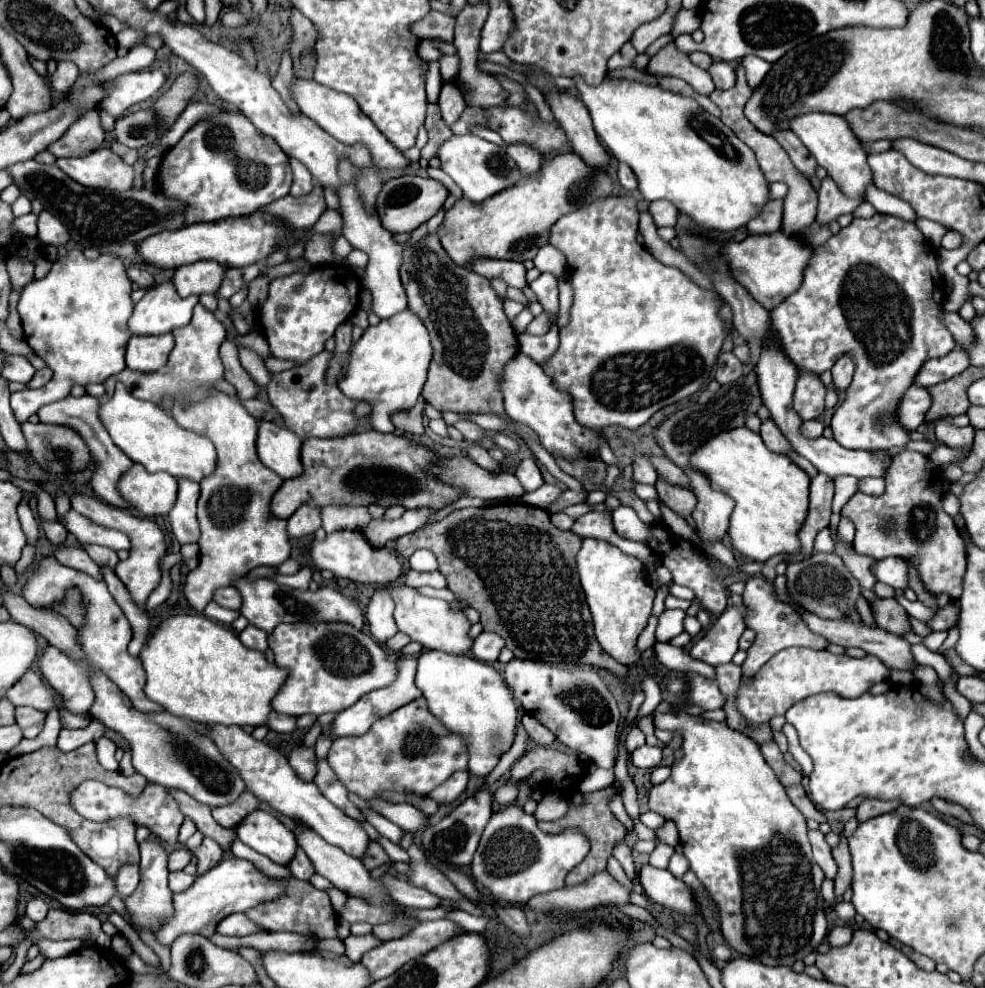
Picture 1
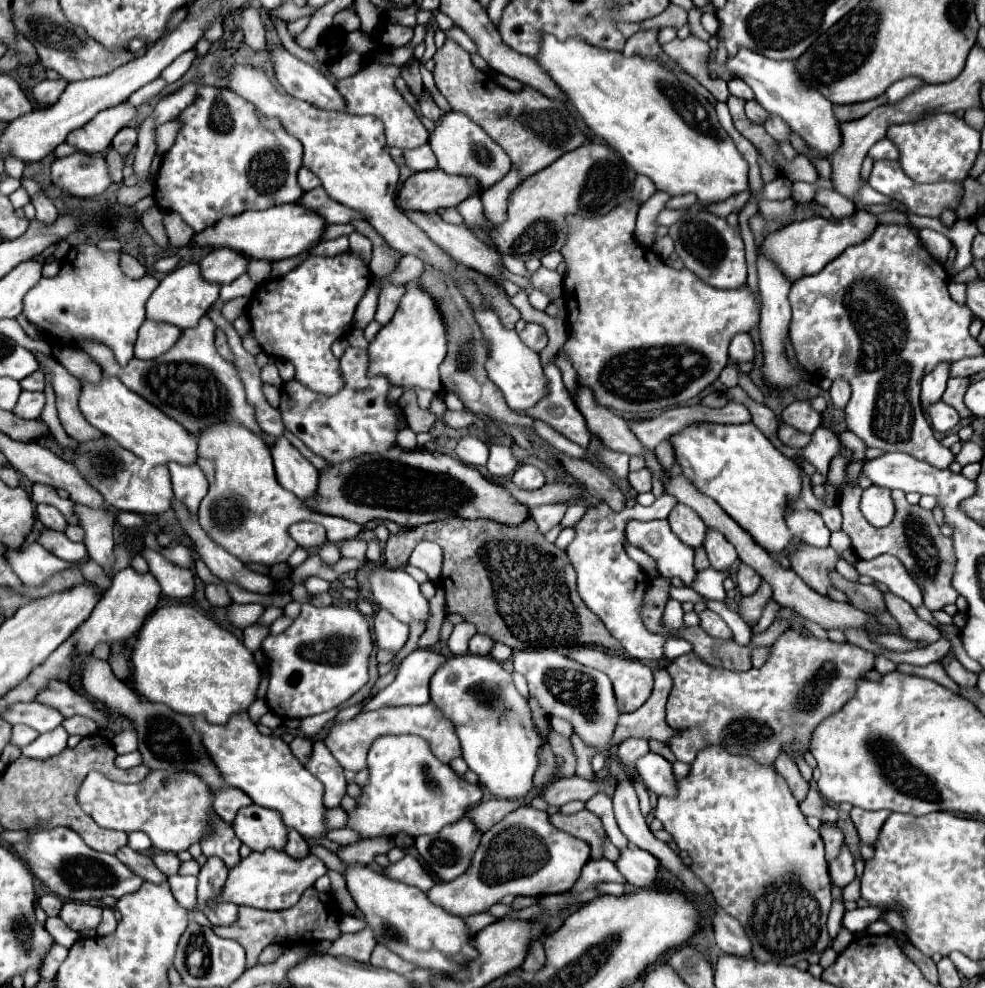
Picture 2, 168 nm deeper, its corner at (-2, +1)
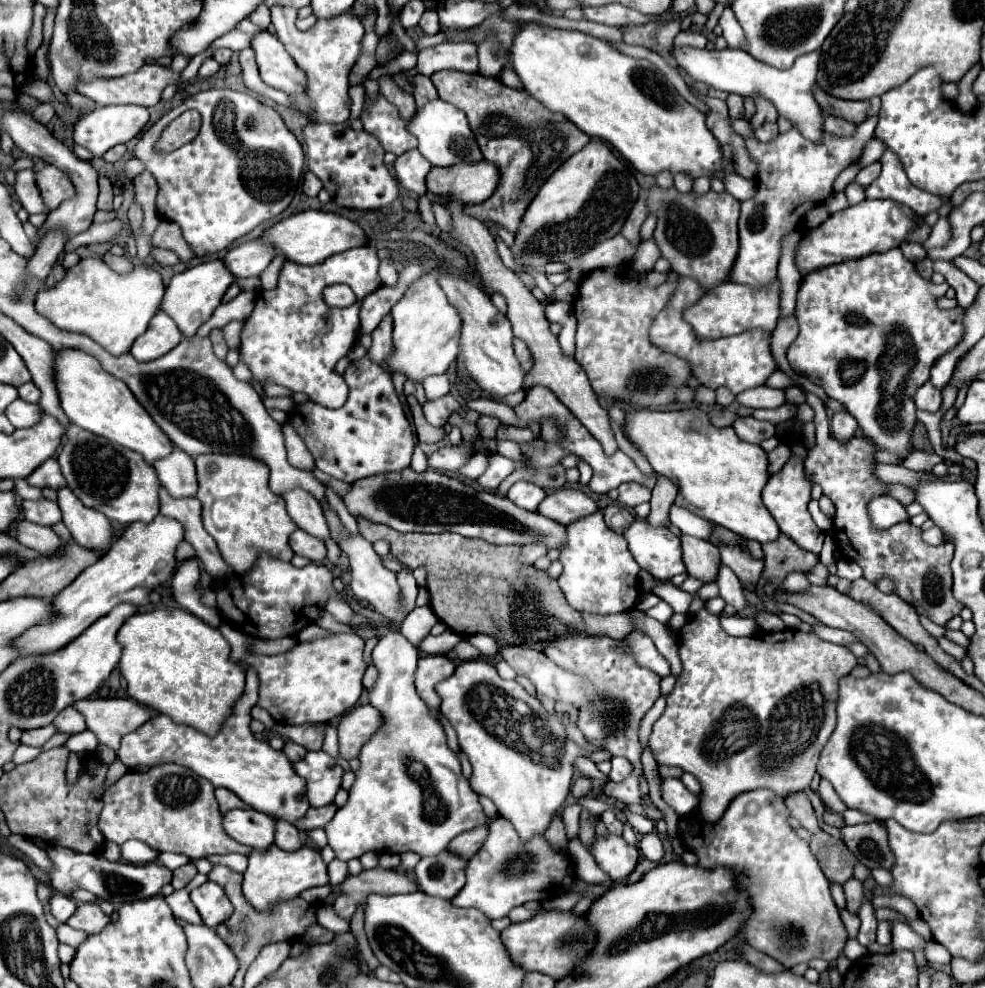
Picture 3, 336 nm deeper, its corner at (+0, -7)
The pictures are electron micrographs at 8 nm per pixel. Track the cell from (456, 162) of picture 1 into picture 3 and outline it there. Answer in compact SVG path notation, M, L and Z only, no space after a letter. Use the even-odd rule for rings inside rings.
M435 98L425 106L417 108L415 116L409 120L409 132L419 140L419 152L433 164L433 166L453 166L457 162L477 162L481 160L481 150L475 142L473 132L469 130L467 116L463 110L455 108L453 104Z

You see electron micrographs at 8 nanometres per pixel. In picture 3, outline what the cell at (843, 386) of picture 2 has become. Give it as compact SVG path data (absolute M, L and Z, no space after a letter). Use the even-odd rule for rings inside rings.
M835 412L831 420L831 434L839 442L849 442L857 432L857 422L849 412Z

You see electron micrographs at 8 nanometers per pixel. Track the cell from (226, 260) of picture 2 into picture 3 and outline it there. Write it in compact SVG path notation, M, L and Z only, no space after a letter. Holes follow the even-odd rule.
M255 238L231 248L225 254L223 262L237 278L249 278L259 276L273 258L275 258L273 246L269 246L263 238Z

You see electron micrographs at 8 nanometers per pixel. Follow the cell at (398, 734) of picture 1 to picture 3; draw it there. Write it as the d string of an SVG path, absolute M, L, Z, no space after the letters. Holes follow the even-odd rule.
M359 704L353 706L349 712L345 712L339 722L339 754L345 760L357 758L361 746L381 728L381 714L371 704Z

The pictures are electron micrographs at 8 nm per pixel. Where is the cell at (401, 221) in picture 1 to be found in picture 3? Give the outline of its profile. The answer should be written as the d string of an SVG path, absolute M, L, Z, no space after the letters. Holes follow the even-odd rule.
M459 162L447 168L431 168L427 174L427 190L449 198L461 198L467 204L485 202L499 184L499 168L495 162Z

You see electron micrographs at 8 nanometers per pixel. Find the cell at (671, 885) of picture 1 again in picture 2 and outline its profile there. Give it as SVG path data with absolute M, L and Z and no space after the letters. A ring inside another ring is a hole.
M623 848L617 860L617 868L635 888L657 888L661 882L659 862L639 848Z

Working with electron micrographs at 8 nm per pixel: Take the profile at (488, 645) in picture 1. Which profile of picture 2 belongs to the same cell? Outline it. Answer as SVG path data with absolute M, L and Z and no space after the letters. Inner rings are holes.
M475 634L469 642L469 652L471 654L479 654L479 656L487 656L493 648L493 638L489 638L487 634Z

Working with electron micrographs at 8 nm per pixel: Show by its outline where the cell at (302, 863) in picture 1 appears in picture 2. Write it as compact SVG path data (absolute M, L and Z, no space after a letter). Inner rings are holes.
M289 830L289 842L285 846L285 852L289 852L291 858L305 858L309 854L309 844L297 830Z

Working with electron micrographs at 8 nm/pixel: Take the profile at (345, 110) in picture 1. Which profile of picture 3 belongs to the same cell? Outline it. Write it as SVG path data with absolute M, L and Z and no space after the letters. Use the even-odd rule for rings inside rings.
M267 30L255 32L251 48L255 50L259 74L265 84L283 90L285 94L299 94L303 90L305 76L275 34L269 34Z

